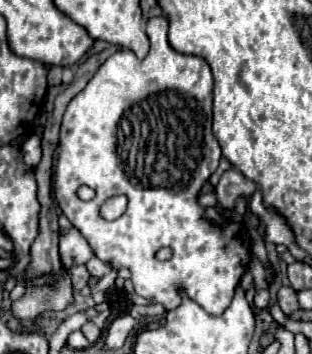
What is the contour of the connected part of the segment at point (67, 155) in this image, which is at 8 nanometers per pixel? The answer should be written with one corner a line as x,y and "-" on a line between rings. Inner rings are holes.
157,16
157,18
151,18
147,20
147,36
149,36
149,42
151,42
151,50
149,54
143,58
143,60
137,60
129,50
117,50
113,56
109,56
103,66
95,72
95,76
89,80
89,84
69,102
65,114
63,114
63,124
61,124
61,138
59,138
59,158
57,158
57,166
55,166
55,182
53,182
53,196
59,204
59,208
63,210
63,214
69,218
69,222
89,240
89,244
93,246
95,250
95,256
105,260
105,262
111,262
113,268
129,268
131,270
131,280
133,280
133,286
135,286
135,292
143,298
147,298
151,304
161,304
165,310
173,310
181,304
181,294
179,290
185,290
187,296
191,300
195,300
199,306
203,306
209,314
221,314
231,298
233,298
233,290
235,286
239,284
243,272
245,272
245,266
249,262
249,236
243,228
243,224
235,224
235,222
227,222
223,226
215,226
215,224
209,224
203,218
203,208
197,204
197,192
199,188
209,180
211,174
217,170
219,166
219,160
221,160
221,148
211,132
211,102
213,102
213,76
211,76
211,68
209,64
205,62
205,58
199,58
199,56
185,56
177,50
173,50
169,46
169,40
167,40
167,26
169,26
169,20
165,16
-
81,184
87,184
89,188
93,188
97,194
93,200
89,202
83,202
75,196
75,190
81,186
-
115,194
125,194
127,196
127,210
121,218
113,220
113,222
107,222
99,216
99,206
115,196
-
163,246
169,246
173,250
173,256
165,262
157,260
155,258
155,252

